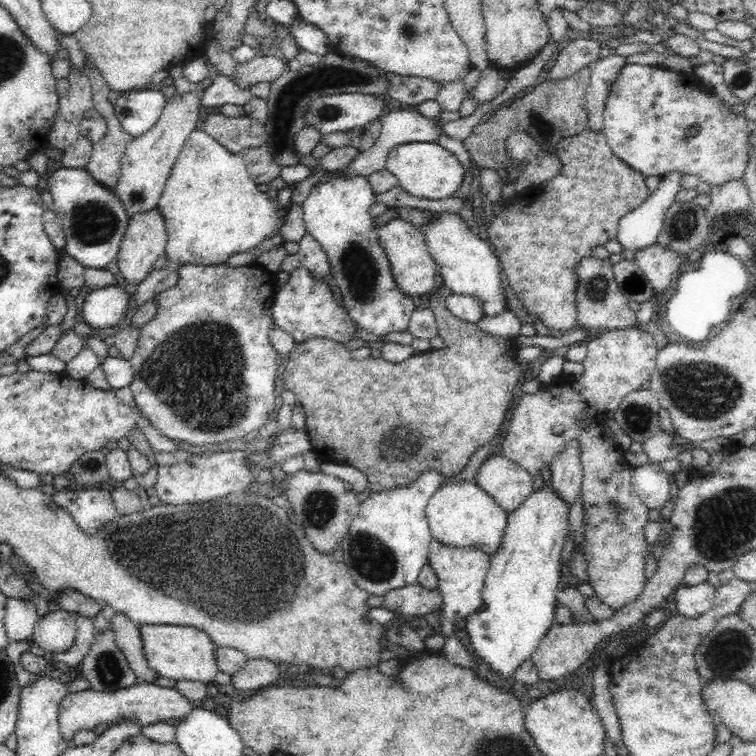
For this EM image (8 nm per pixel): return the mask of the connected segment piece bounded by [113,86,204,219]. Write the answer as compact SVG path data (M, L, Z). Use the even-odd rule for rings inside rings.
M202 86L200 90L195 89L186 94L175 94L175 97L167 100L156 124L147 133L133 138L126 147L124 156L121 158L121 174L113 192L124 205L128 218L134 218L136 214L157 208L177 156L188 135L196 128L203 90Z

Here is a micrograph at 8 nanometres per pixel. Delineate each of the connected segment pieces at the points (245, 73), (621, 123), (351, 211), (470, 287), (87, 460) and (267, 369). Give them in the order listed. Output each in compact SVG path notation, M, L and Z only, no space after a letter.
M255 55L252 60L248 60L244 64L236 64L232 81L242 89L250 89L253 84L258 82L271 83L280 78L286 70L288 70L286 63L274 55L261 57Z
M626 63L610 89L602 131L611 151L645 178L662 178L674 172L696 175L711 187L722 186L726 182L745 178L753 127L744 113L736 115L724 103L719 97L712 95L709 86L704 85L694 72L674 72L654 65Z
M342 170L328 173L310 190L310 194L303 202L303 223L307 234L312 236L322 250L327 254L330 265L329 274L332 275L334 286L340 292L341 303L345 306L350 318L357 324L357 328L370 332L374 336L385 336L389 332L404 332L409 325L409 318L414 310L413 298L400 292L392 277L390 261L379 244L377 228L372 223L372 216L368 213L374 204L372 187L366 177L348 177L342 175Z
M432 212L432 222L422 224L418 229L424 233L424 242L428 245L428 253L436 261L436 266L438 266L439 273L444 281L443 284L450 289L451 294L469 294L477 298L481 302L484 317L498 316L509 310L506 307L504 288L500 279L499 258L486 240L482 241L478 235L474 235L468 229L466 221L460 216L460 212Z
M100 451L88 452L77 458L69 470L73 484L82 486L97 486L101 482L106 482L109 474L105 465L105 456Z
M225 263L212 266L183 264L177 268L177 280L171 289L163 290L156 294L156 312L154 318L142 326L139 332L139 339L136 350L129 360L134 370L134 378L129 388L133 395L134 408L145 417L155 428L172 441L188 443L192 446L219 445L236 440L244 440L244 436L260 432L265 422L268 422L276 414L276 396L274 395L276 374L279 365L278 352L270 343L270 328L273 327L273 316L271 306L273 305L276 288L274 278L269 272L261 270L253 264L236 268L228 267Z

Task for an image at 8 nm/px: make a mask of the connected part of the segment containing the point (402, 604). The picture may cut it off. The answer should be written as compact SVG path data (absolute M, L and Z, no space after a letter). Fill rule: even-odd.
M419 584L404 586L404 588L389 590L385 593L381 607L396 612L397 616L423 617L427 612L432 612L433 610L441 608L441 594L439 594L437 588L428 590Z

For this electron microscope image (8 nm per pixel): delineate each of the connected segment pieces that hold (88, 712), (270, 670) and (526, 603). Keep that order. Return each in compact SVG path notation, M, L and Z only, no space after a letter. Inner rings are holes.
M140 683L116 690L116 692L98 692L88 689L68 693L60 702L59 731L63 739L71 744L74 734L78 730L94 730L96 726L110 726L118 724L122 718L135 718L137 724L142 727L168 721L176 723L197 705L188 700L177 690L170 687L154 685L154 683Z
M267 658L247 660L244 668L231 675L231 684L239 693L249 694L252 690L259 690L275 682L279 675L278 664Z
M544 482L544 486L539 491L533 491L532 494L528 496L525 502L507 517L507 525L504 528L504 536L500 548L497 550L497 554L492 556L490 561L489 569L485 574L485 581L482 591L481 605L476 609L470 616L467 616L466 619L466 634L470 638L472 648L474 648L474 654L486 662L492 670L495 670L502 678L510 678L514 674L514 670L524 662L524 660L531 659L532 654L540 647L540 642L544 640L548 631L553 627L555 620L556 607L558 605L556 594L558 594L558 582L560 582L560 570L562 568L562 546L564 546L566 537L568 536L568 525L569 525L569 510L566 502L560 498L551 487L551 483L547 485Z

